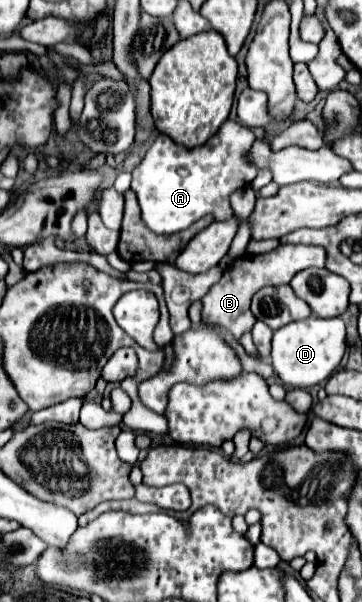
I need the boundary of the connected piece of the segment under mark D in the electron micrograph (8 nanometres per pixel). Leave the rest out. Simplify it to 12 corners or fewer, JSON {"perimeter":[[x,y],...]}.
{"perimeter":[[342,318],[274,332],[272,366],[288,388],[324,382],[346,352]]}

